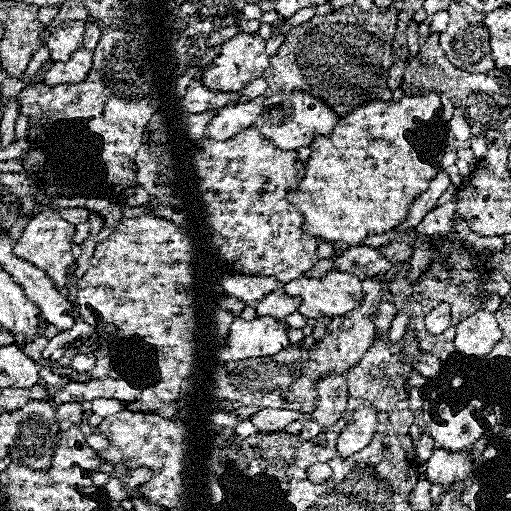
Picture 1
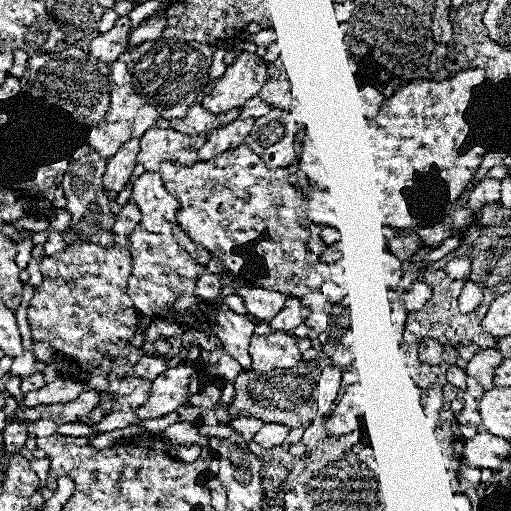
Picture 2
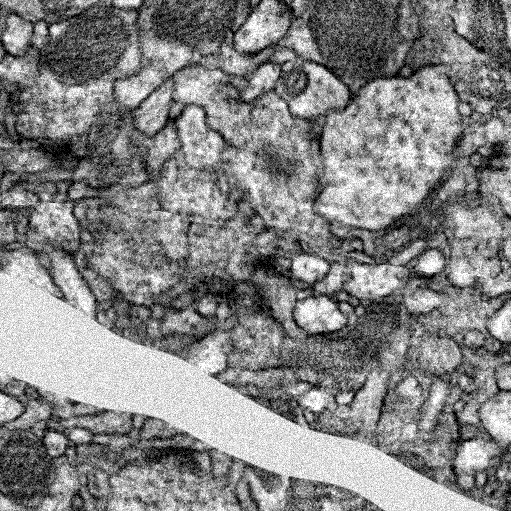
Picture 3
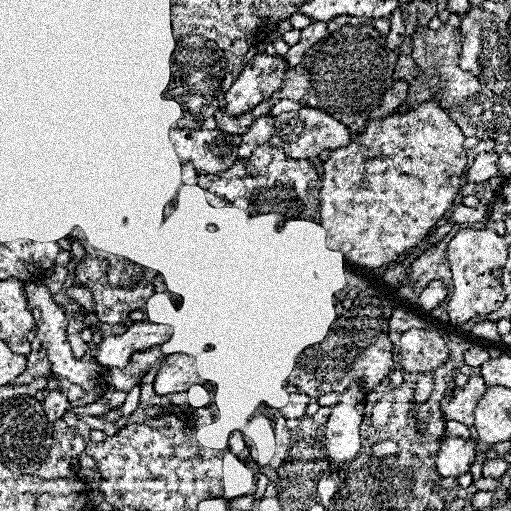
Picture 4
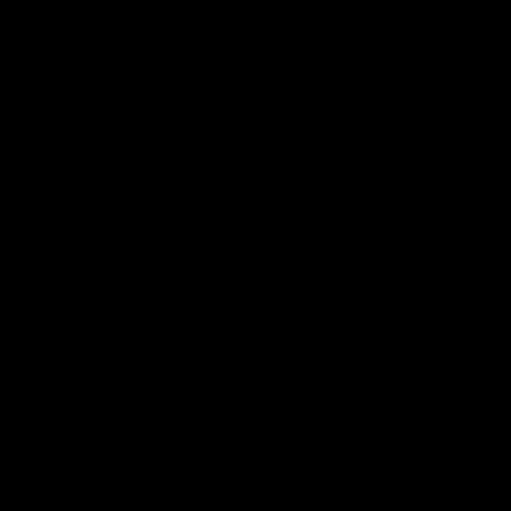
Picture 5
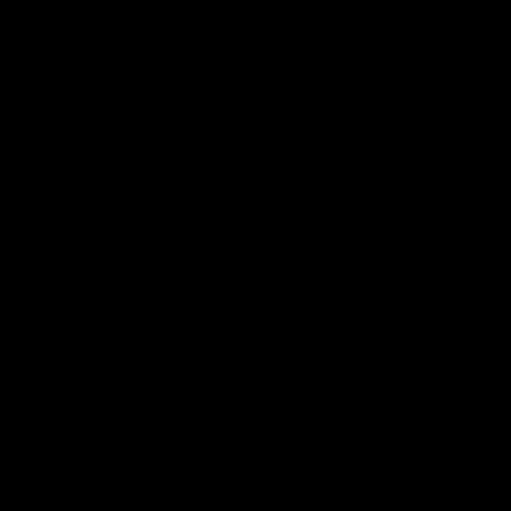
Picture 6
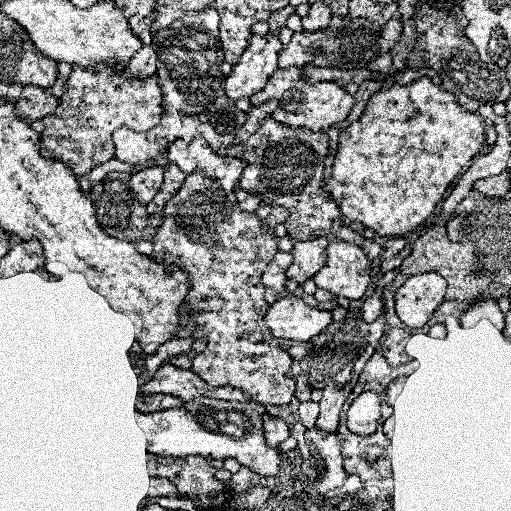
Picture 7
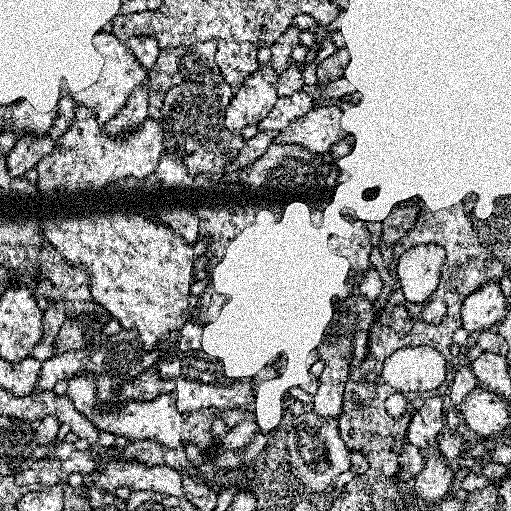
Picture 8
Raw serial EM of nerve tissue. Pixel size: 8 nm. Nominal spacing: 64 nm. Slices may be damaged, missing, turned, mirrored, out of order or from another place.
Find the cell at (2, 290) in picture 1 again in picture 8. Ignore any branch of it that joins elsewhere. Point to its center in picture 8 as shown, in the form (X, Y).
(17, 325)

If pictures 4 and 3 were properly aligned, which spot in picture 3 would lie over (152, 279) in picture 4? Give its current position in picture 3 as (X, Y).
(176, 261)

